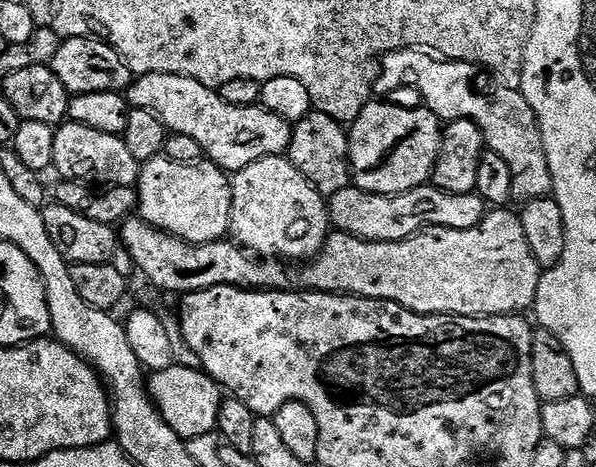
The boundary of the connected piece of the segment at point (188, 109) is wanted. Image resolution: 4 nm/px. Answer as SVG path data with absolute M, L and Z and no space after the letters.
M174 73L138 75L129 85L126 98L129 108L153 111L171 134L185 135L198 141L207 162L229 173L246 169L246 165L262 161L262 157L284 155L290 145L293 124L278 117L278 113L270 113L259 105L230 105L220 96L219 90L202 85L190 77Z

